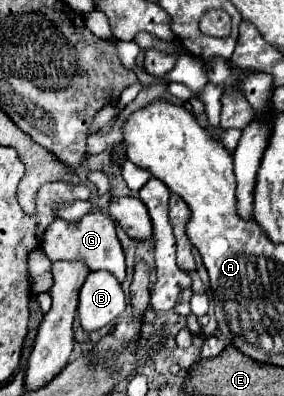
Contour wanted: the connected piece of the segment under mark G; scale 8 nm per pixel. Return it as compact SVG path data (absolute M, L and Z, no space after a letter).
M89 212L83 218L79 218L77 222L67 222L67 220L57 218L45 230L45 238L43 238L41 246L51 262L81 260L91 270L109 270L121 282L125 280L125 256L123 256L123 248L115 234L115 222L101 212Z

